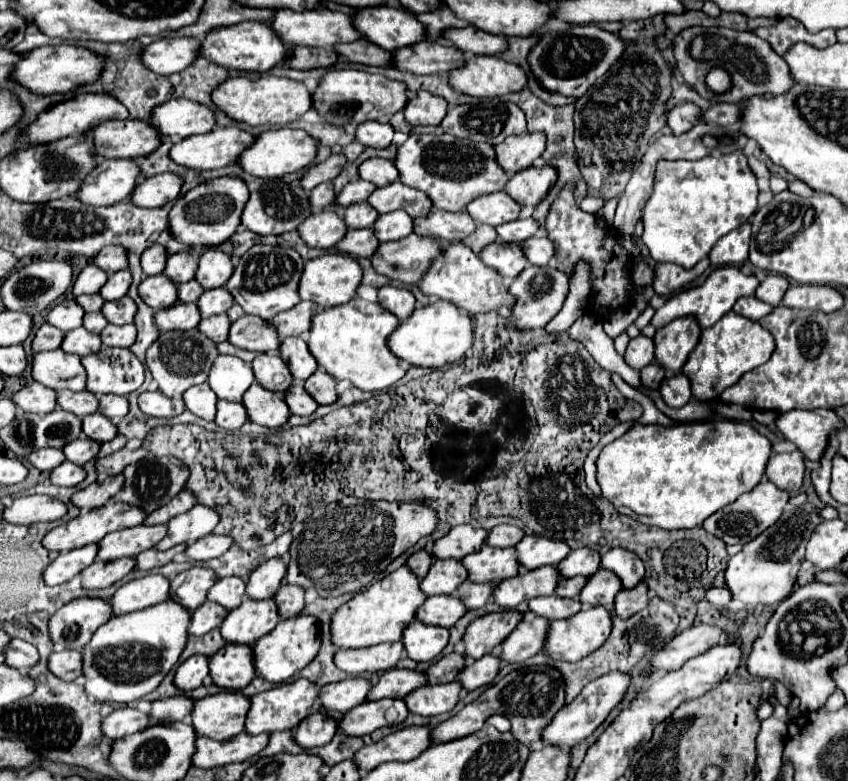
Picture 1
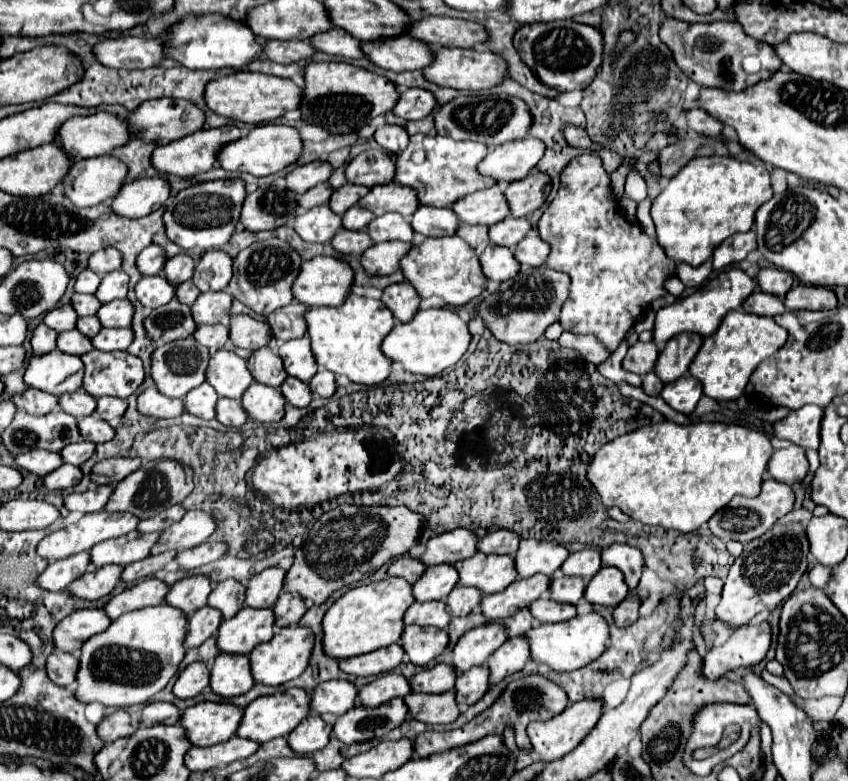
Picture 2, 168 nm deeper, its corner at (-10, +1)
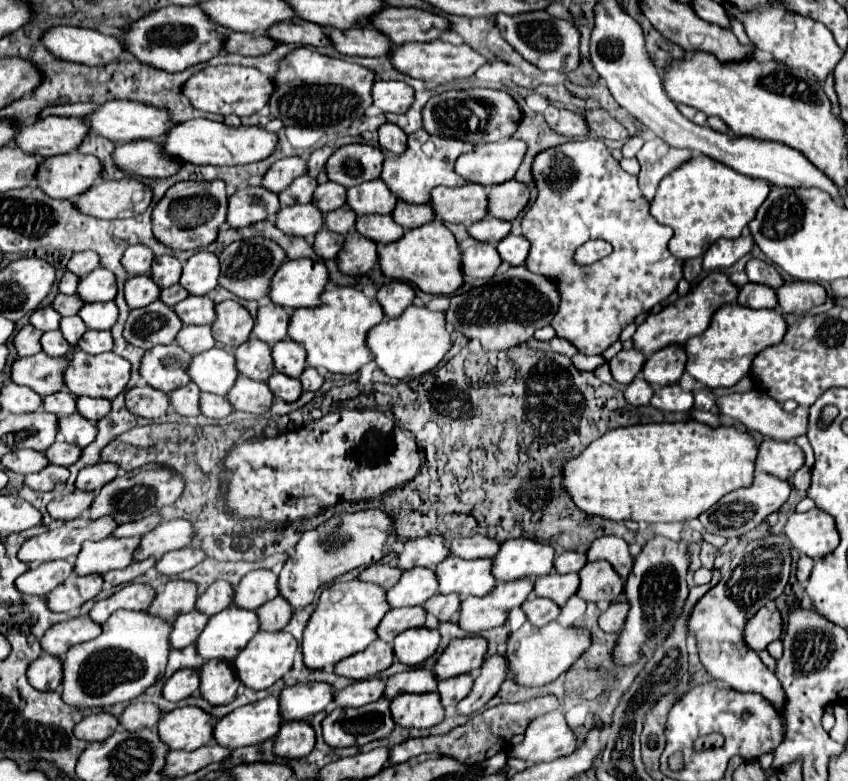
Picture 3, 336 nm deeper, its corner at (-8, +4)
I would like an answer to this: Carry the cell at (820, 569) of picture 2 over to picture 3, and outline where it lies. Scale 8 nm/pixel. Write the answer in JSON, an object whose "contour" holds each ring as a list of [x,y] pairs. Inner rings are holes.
{"contour":[[[800,556],[798,560],[798,568],[796,568],[796,578],[800,584],[806,584],[810,574],[812,574],[812,568],[814,568],[814,560],[808,558],[808,556]]]}

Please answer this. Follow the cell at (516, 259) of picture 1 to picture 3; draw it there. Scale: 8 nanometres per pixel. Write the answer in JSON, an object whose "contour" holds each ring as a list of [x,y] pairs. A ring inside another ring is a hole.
{"contour":[[[476,242],[468,250],[462,252],[462,270],[468,278],[482,278],[488,280],[496,274],[502,258],[498,256],[496,246],[486,242]]]}

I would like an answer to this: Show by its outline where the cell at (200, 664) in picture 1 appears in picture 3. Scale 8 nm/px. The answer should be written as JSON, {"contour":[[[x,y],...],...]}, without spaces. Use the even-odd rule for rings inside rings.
{"contour":[[[184,668],[184,670],[174,672],[166,680],[166,684],[162,688],[162,694],[170,702],[180,702],[180,700],[192,696],[198,690],[198,686],[200,686],[200,674],[198,674],[198,670]]]}

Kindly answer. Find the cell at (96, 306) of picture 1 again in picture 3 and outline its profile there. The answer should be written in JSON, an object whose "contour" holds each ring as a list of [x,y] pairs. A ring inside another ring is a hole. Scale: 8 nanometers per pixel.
{"contour":[[[58,294],[56,300],[54,300],[54,310],[60,312],[62,316],[74,316],[80,312],[80,308],[84,306],[86,302],[82,300],[80,294],[74,294],[74,296],[66,296],[66,294]]]}

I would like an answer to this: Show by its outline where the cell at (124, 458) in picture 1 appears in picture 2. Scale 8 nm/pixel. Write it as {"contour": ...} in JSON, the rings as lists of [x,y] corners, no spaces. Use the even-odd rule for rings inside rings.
{"contour":[[[112,457],[112,459],[104,459],[100,463],[96,463],[92,467],[90,479],[98,485],[112,485],[116,487],[116,483],[120,483],[126,475],[130,475],[132,471],[140,469],[142,459],[132,459],[132,457]]]}

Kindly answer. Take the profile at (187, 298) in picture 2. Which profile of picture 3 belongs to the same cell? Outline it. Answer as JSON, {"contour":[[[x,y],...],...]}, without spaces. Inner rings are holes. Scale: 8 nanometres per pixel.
{"contour":[[[174,284],[174,286],[168,286],[168,288],[162,290],[160,300],[162,300],[164,304],[168,304],[168,306],[176,306],[178,302],[186,300],[188,296],[190,296],[190,294],[188,294],[180,284]]]}

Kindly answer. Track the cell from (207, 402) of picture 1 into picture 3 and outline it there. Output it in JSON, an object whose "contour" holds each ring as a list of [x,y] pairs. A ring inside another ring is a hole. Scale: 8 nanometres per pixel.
{"contour":[[[194,382],[176,388],[170,394],[172,408],[182,416],[200,416],[200,390]]]}

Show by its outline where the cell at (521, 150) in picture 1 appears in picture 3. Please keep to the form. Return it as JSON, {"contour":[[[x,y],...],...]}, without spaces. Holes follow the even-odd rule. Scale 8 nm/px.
{"contour":[[[516,138],[482,144],[456,160],[456,172],[470,182],[492,188],[514,178],[526,150],[526,142],[522,144],[522,140]]]}

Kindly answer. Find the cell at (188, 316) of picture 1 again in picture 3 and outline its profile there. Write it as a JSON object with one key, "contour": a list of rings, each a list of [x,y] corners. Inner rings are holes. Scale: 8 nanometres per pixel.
{"contour":[[[158,300],[146,308],[130,312],[124,336],[130,344],[148,350],[156,344],[174,342],[180,330],[182,330],[182,320],[178,318],[176,310]]]}

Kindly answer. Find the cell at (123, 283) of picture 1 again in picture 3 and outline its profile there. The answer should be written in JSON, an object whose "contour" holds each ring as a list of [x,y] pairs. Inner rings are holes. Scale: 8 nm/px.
{"contour":[[[96,268],[78,284],[78,294],[88,302],[110,302],[116,298],[116,292],[116,276],[106,268]]]}

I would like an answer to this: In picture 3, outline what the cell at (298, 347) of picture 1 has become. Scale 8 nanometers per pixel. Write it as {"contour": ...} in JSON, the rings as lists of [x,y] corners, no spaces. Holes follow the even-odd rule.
{"contour":[[[292,338],[276,342],[272,348],[274,366],[286,376],[298,378],[306,370],[306,350]]]}

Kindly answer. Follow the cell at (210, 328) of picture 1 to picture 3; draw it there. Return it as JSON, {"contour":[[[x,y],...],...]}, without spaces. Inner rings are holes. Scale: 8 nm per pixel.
{"contour":[[[184,326],[182,332],[178,332],[176,342],[186,348],[186,352],[190,352],[192,356],[216,346],[210,326]]]}

